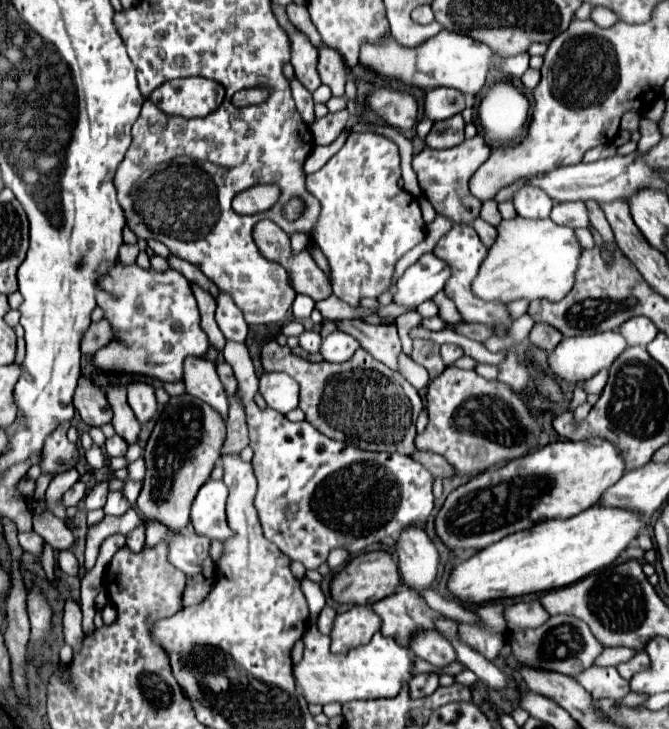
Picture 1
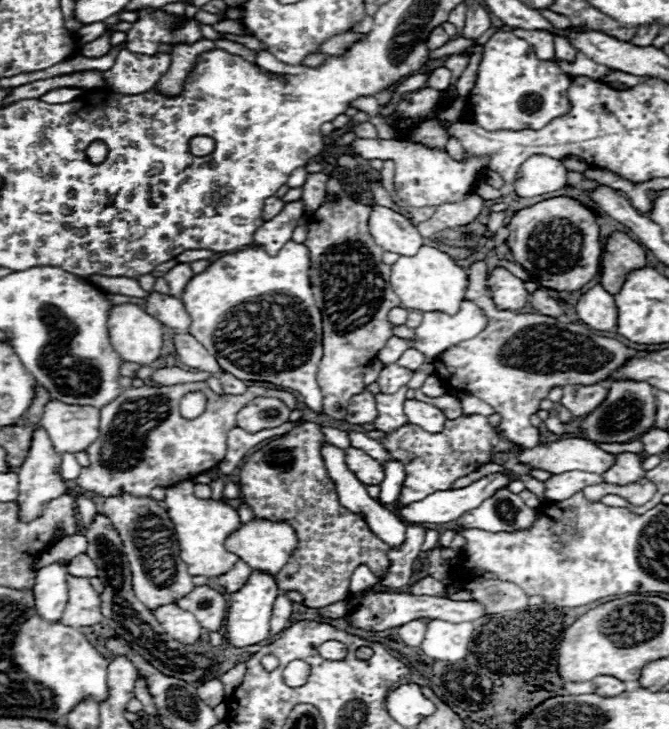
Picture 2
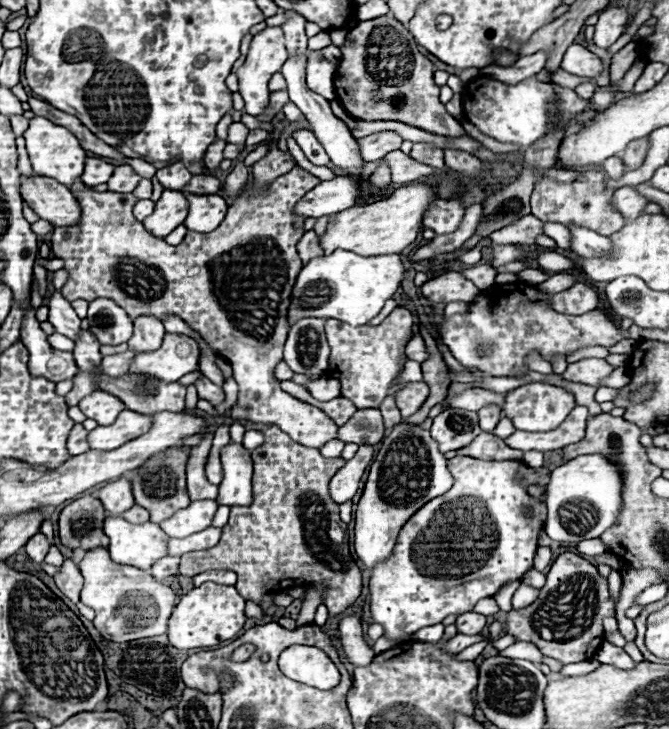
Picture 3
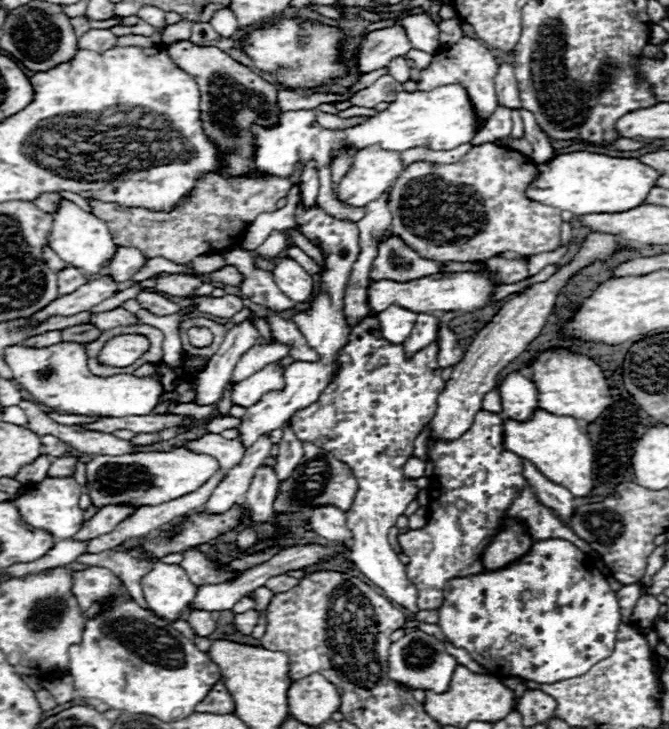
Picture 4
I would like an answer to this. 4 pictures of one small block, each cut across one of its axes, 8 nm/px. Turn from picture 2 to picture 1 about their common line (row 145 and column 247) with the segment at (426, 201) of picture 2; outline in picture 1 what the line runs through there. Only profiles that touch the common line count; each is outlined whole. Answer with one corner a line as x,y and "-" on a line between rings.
228,340
222,352
228,364
232,364
234,374
238,378
238,392
242,396
250,428
250,446
254,450
252,466
258,478
254,506
258,510
264,536
274,542
282,554
286,554
294,562
302,562
306,570
318,570
318,566
326,562
330,550
334,548
344,548
348,554
356,554
376,542
382,542
388,536
400,534
404,528
416,522
428,520
434,508
434,476
420,462
404,454
358,450
354,446
346,446
326,438
308,422
290,422
284,414
272,408
260,410
254,402
254,394
258,390
258,376
254,374
246,344

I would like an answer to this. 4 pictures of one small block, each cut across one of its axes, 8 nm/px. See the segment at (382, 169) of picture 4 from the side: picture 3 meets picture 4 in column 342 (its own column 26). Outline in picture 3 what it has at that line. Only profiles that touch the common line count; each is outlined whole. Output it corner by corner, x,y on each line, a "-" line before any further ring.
20,176
20,194
40,218
54,226
74,226
80,222
78,200
56,180
46,180
44,176

